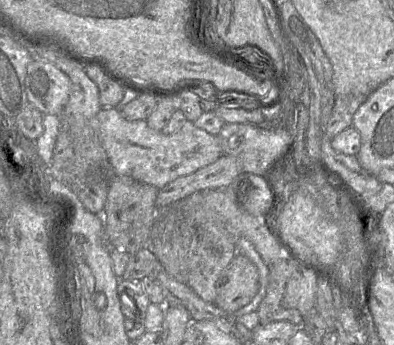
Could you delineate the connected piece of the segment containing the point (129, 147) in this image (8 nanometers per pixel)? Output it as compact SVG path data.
M102 107L96 118L101 144L116 175L130 177L158 190L179 177L214 163L223 155L217 136L197 127L190 120L177 132L166 135L151 129L146 120L125 119L118 108Z

